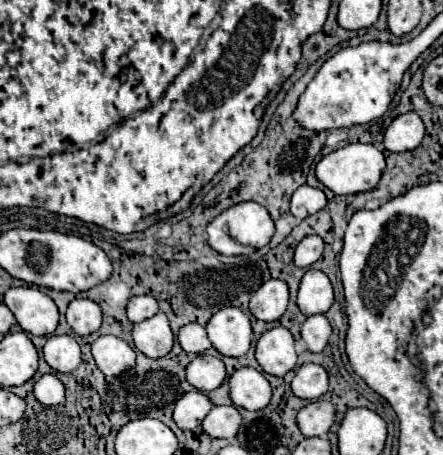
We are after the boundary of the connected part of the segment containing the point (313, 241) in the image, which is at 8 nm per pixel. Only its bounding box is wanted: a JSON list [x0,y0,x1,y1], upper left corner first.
[295,236,323,268]

